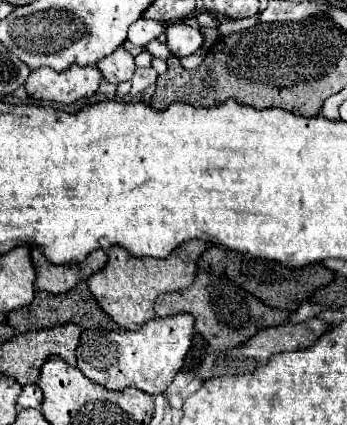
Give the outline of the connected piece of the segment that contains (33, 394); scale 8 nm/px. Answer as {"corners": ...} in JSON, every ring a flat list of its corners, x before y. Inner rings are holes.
{"corners":[[25,385,23,391,21,391,21,395,17,397,17,405,21,409,29,409,29,407,39,409,41,403,43,403,43,393,41,393,39,385]]}

